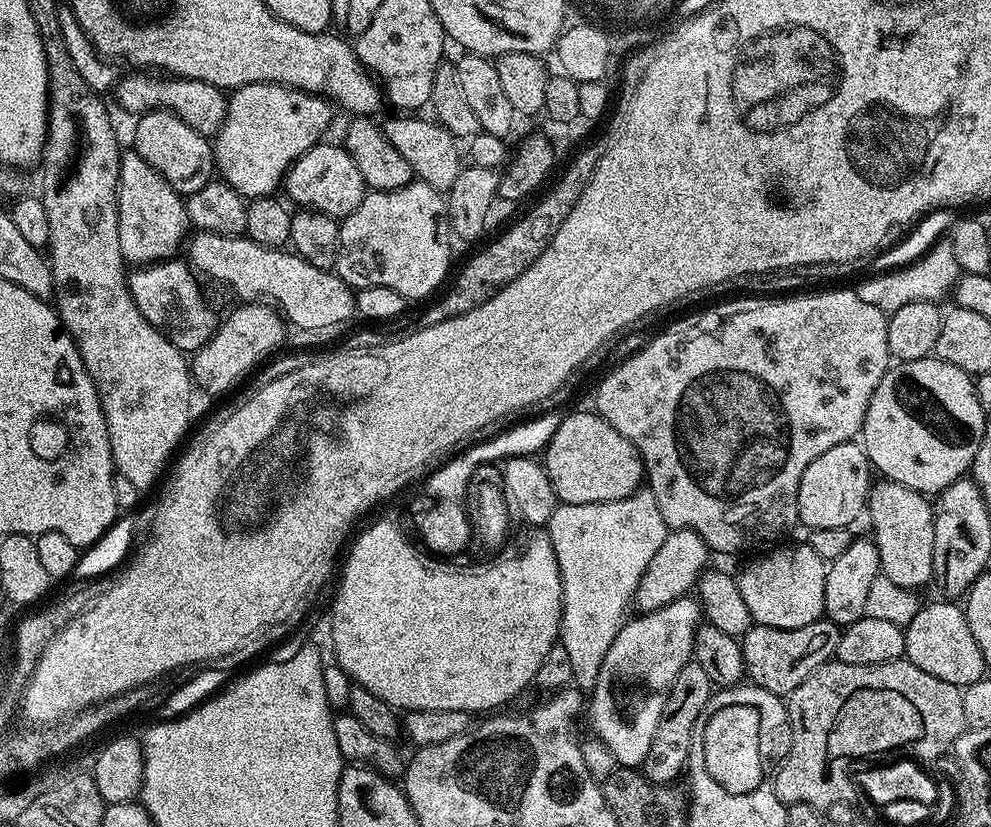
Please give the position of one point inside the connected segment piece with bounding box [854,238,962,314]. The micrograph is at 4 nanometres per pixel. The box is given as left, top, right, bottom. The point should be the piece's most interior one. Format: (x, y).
(930, 277)

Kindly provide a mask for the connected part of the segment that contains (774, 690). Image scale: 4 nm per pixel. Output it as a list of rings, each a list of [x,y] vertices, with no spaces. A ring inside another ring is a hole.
[[[827,618],[810,622],[810,626],[798,626],[797,628],[775,628],[753,623],[752,629],[740,640],[745,677],[757,688],[770,690],[770,694],[787,698],[794,690],[798,690],[798,686],[802,686],[802,682],[806,682],[806,678],[810,678],[810,674],[814,674],[814,670],[818,670],[835,657],[841,631],[841,625]]]

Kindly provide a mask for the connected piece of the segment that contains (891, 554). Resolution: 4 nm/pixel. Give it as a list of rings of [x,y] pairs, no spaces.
[[[876,482],[868,493],[866,516],[872,519],[870,536],[878,546],[883,576],[913,590],[931,585],[934,580],[934,508],[929,497],[901,484]]]

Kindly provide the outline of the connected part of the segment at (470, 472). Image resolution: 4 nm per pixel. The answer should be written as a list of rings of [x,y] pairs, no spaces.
[[[550,410],[547,412],[542,413],[544,415],[538,416],[532,420],[528,420],[526,422],[522,422],[502,433],[500,433],[498,436],[486,440],[480,444],[474,445],[472,448],[468,449],[466,452],[456,456],[453,455],[446,464],[442,465],[428,480],[426,484],[426,492],[427,494],[432,498],[437,498],[437,509],[439,511],[445,511],[447,506],[453,505],[456,502],[463,505],[466,500],[466,494],[470,492],[470,486],[468,490],[468,484],[472,478],[472,476],[475,474],[476,470],[480,467],[482,467],[484,464],[490,464],[492,462],[502,462],[510,457],[516,457],[516,456],[534,456],[538,453],[541,453],[544,448],[547,447],[548,442],[550,438],[553,437],[553,434],[555,430],[558,430],[558,426],[561,425],[561,422],[563,420],[563,417],[558,414],[557,411]]]

